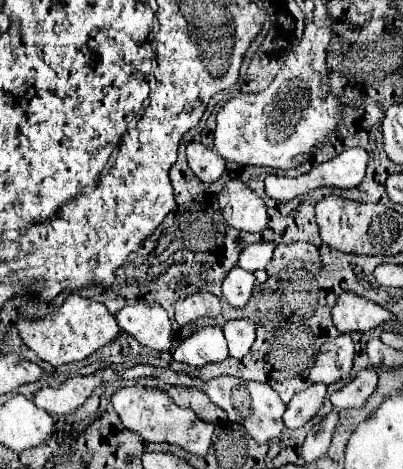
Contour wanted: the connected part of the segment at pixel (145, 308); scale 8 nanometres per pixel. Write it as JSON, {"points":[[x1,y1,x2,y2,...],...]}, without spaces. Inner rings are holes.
{"points":[[132,304,116,314,118,326,154,352,168,352,172,346,172,324,160,304]]}

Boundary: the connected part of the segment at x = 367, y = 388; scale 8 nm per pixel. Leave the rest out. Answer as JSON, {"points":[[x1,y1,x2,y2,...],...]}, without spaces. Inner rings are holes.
{"points":[[364,368,342,390,334,392,330,396,330,402,338,412,348,408,362,408,366,400,376,392,376,384,378,384,376,372,372,368]]}

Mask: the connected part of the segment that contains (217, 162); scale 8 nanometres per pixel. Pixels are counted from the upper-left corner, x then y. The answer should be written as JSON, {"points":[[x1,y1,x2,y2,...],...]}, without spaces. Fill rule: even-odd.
{"points":[[190,142,186,146,186,156,192,172,206,184,220,180,226,170,226,160,220,158,216,150,206,148,204,144]]}

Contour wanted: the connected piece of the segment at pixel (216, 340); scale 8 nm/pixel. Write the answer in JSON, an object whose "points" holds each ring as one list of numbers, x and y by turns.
{"points":[[210,326,198,330,194,336,186,338,172,354,176,362,184,362,194,368,202,368,212,362,222,362,228,358,226,338,220,328]]}

